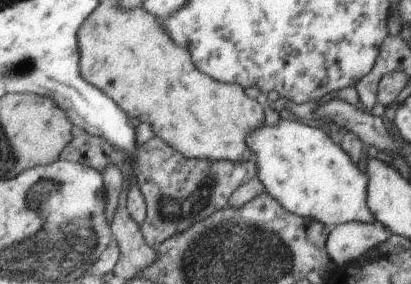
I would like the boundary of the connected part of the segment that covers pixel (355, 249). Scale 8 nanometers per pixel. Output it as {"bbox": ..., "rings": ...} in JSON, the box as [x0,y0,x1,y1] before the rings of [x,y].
{"bbox":[327,221,388,268],"rings":[[[379,221],[372,223],[348,222],[333,226],[327,239],[327,252],[338,268],[349,262],[359,261],[368,249],[380,245],[388,238],[386,229]]]}

